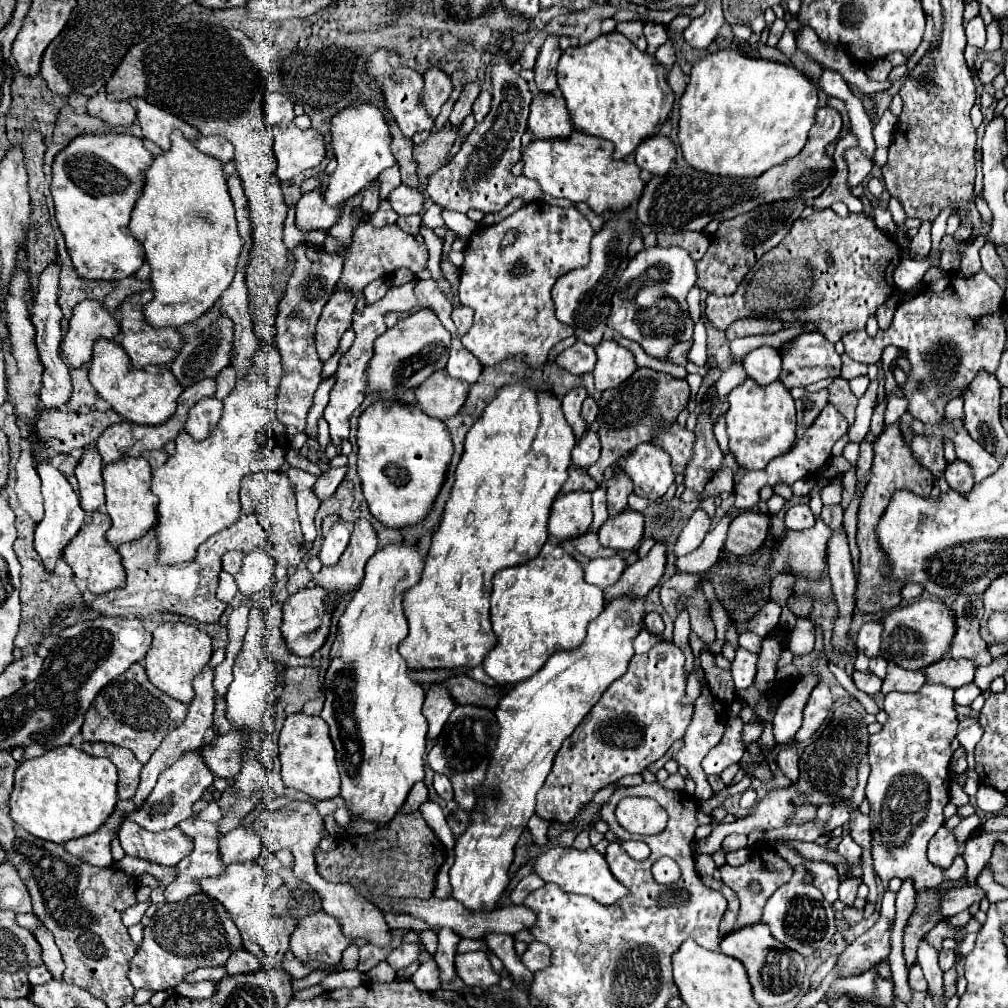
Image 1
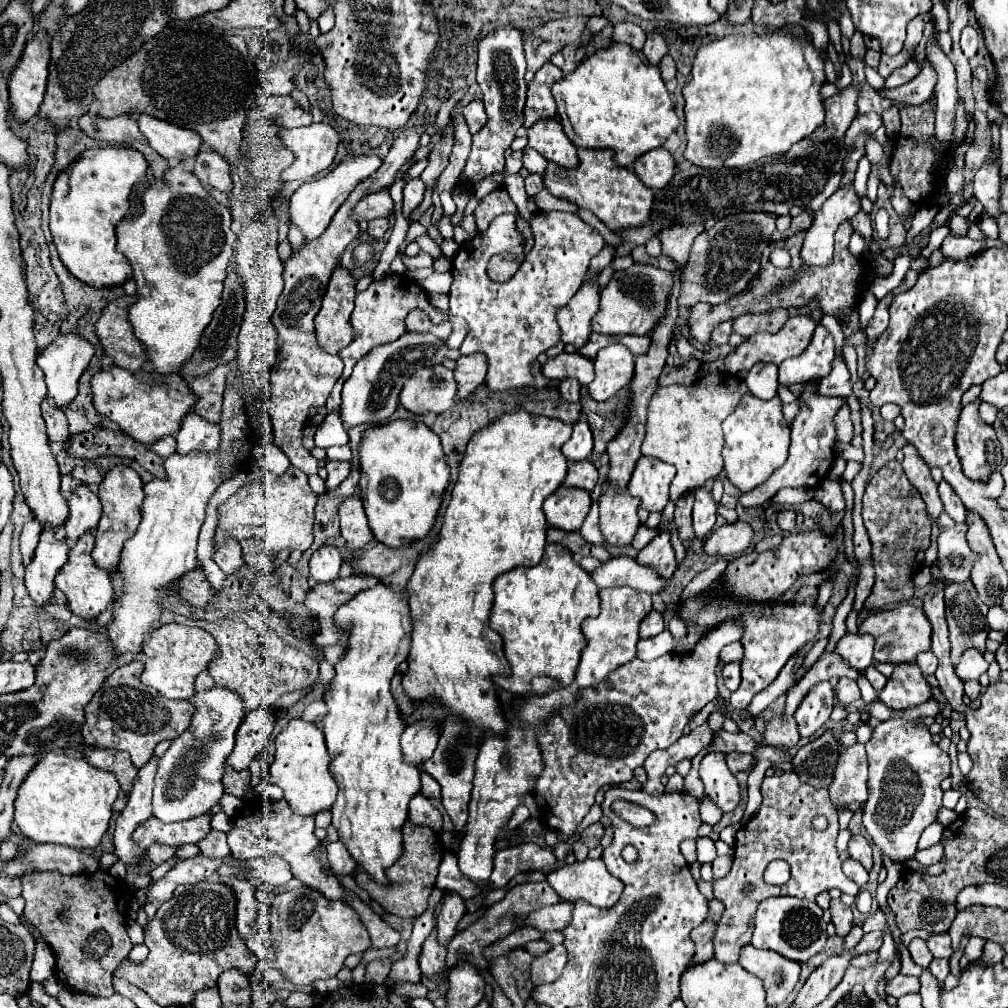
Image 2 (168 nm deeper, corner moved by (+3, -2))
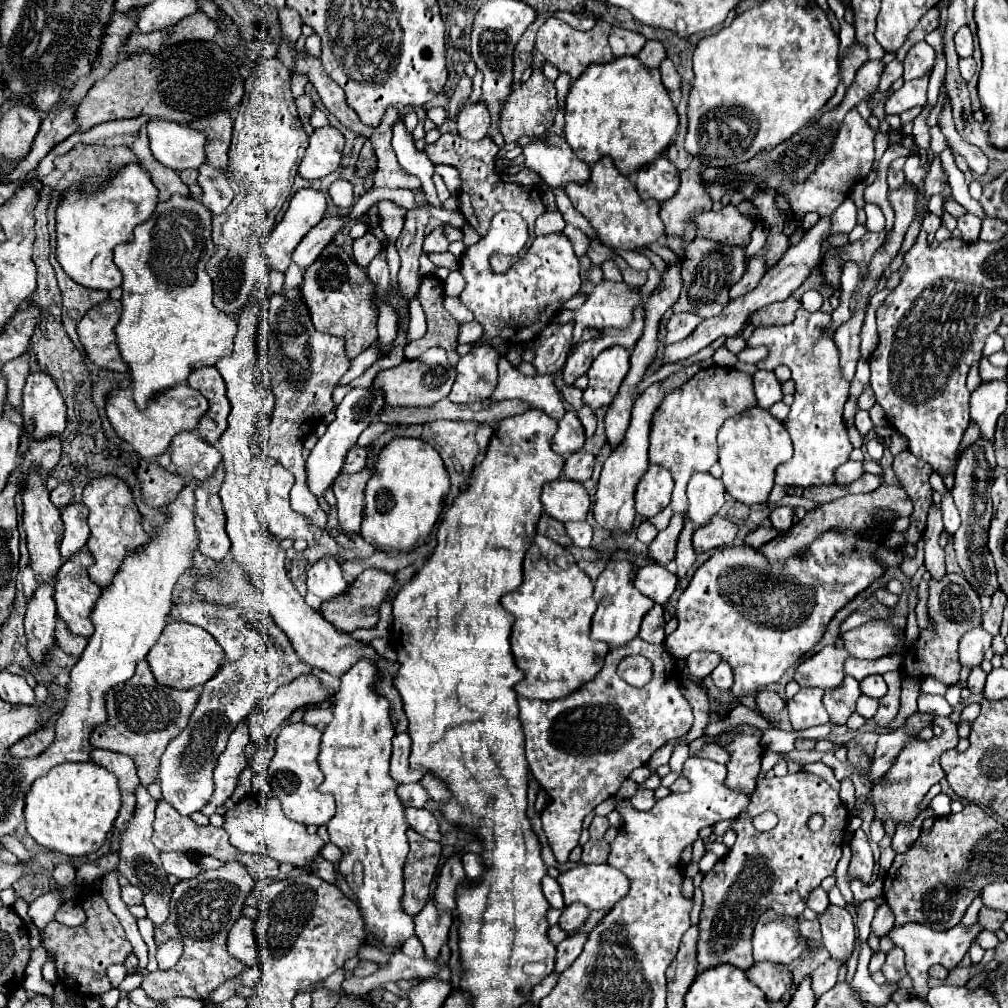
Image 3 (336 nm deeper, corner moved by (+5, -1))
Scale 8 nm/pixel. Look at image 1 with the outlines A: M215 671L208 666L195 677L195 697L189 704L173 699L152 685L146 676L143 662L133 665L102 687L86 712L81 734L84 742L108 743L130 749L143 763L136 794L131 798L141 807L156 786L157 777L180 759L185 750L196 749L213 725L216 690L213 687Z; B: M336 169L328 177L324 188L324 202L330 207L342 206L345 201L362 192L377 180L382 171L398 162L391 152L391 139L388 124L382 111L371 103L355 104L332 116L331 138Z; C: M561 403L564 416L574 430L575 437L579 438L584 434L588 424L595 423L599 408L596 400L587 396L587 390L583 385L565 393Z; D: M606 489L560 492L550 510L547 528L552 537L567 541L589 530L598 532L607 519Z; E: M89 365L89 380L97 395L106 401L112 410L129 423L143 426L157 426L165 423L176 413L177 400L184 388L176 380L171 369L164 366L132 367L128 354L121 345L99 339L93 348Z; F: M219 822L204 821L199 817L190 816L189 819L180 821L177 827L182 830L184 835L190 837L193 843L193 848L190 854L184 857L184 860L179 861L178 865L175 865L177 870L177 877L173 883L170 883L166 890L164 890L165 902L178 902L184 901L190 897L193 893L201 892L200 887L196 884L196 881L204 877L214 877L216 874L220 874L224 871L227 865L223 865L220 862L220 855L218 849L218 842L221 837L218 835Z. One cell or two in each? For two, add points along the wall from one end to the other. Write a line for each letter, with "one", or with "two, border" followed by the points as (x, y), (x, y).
A: two, border (189, 704), (183, 721), (159, 743), (148, 760), (143, 764)
B: one
C: two, border (586, 395), (581, 403), (579, 415), (587, 424)
D: two, border (591, 492), (591, 511), (591, 529)
E: one
F: one

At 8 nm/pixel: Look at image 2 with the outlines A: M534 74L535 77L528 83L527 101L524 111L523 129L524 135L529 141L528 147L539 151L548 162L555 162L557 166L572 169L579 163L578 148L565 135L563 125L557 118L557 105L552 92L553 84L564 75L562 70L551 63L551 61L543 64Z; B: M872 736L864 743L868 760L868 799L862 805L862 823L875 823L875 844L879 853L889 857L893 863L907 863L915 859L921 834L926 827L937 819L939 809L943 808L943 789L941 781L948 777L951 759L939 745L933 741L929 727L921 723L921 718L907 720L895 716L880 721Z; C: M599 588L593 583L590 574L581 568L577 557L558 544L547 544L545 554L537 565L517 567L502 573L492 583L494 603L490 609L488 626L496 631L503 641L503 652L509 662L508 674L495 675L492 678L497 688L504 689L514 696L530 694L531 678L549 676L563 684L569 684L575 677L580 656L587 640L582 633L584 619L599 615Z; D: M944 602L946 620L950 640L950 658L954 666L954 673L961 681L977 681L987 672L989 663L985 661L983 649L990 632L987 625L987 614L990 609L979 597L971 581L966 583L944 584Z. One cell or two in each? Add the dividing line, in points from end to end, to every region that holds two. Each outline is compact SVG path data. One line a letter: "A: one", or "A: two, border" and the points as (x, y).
A: two, border (556, 117), (539, 118), (524, 129)
B: one
C: one
D: two, border (982, 649), (970, 647), (955, 665)

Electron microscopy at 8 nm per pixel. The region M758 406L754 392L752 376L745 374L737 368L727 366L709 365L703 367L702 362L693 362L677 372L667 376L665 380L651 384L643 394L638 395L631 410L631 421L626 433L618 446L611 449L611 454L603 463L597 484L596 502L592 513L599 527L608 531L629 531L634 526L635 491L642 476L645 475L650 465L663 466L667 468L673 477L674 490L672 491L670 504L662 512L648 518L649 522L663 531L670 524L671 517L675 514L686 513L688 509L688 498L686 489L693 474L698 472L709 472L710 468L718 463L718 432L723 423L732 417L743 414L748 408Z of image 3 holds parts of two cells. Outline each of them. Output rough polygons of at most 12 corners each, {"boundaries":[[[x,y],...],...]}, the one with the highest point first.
{"boundaries":[[[693,362],[638,395],[603,463],[592,513],[599,527],[634,526],[635,491],[650,466],[654,411],[703,369]],[[703,367],[653,414],[650,465],[674,481],[648,518],[687,512],[693,474],[718,463],[723,423],[758,402],[752,376]]]}

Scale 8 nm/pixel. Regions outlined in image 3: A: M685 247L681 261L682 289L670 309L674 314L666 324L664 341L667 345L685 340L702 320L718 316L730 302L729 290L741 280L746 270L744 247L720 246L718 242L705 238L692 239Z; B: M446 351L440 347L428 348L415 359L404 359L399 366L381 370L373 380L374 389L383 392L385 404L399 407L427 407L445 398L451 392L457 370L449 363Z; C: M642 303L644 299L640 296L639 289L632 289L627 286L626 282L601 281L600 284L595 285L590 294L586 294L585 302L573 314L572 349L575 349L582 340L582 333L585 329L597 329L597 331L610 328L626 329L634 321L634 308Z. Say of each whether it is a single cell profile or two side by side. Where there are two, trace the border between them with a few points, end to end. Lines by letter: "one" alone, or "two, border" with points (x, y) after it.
A: two, border (674, 314), (687, 311), (695, 313), (702, 319)
B: one
C: one

